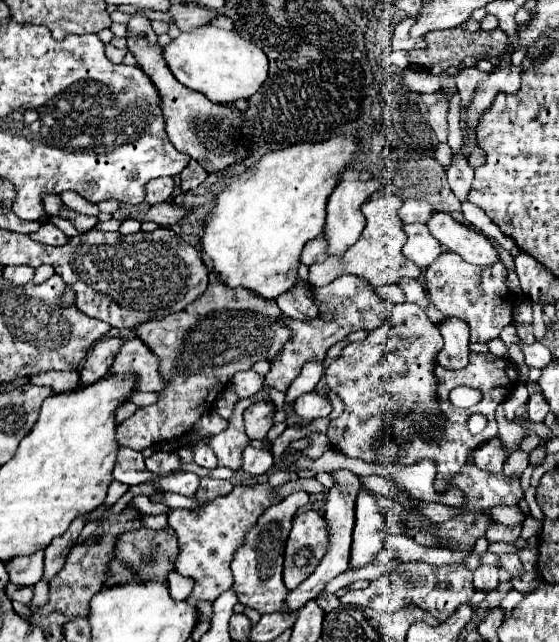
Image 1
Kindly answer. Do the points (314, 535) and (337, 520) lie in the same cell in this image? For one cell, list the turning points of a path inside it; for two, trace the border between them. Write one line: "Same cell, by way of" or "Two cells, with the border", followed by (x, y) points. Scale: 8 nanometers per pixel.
Two cells, with the border (288, 591), (296, 589), (303, 581), (306, 581), (313, 574), (313, 571), (327, 552), (329, 546), (328, 525), (322, 513)

